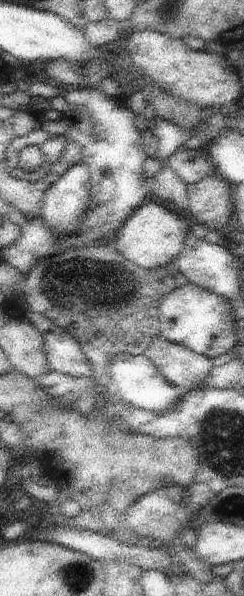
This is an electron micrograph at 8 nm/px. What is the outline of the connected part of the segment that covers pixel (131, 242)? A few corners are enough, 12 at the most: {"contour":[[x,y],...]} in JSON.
{"contour":[[143,203],[113,247],[139,267],[175,263],[189,221]]}

